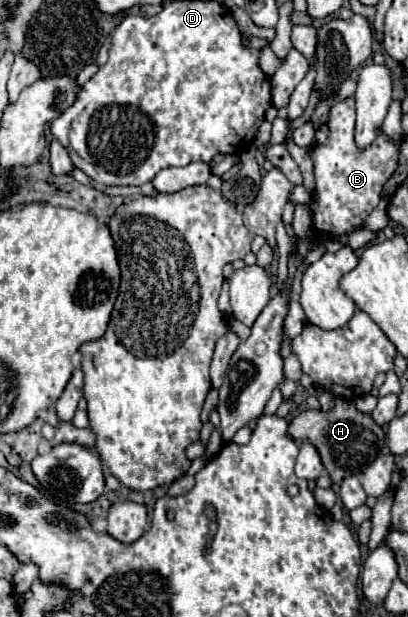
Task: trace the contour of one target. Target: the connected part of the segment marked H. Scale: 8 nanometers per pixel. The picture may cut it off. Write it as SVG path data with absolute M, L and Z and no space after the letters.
M340 397L336 399L330 411L306 409L298 413L288 427L288 433L296 441L308 439L318 449L322 463L326 471L330 473L334 485L340 485L342 479L350 475L360 475L388 445L388 435L384 427L378 425L370 413L358 411L358 407L352 401L346 401Z

